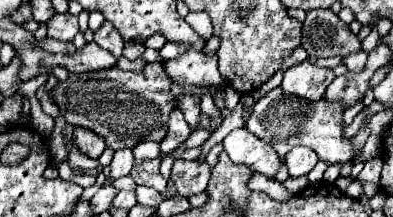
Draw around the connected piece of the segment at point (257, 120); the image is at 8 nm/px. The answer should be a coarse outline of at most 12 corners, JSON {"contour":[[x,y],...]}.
{"contour":[[276,87],[246,129],[284,159],[292,147],[322,161],[354,159],[340,105]]}

